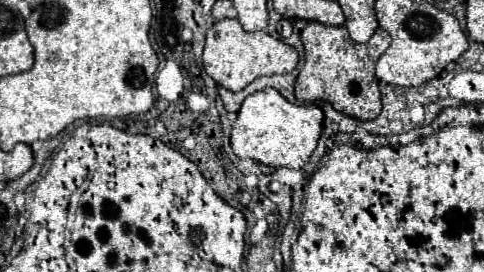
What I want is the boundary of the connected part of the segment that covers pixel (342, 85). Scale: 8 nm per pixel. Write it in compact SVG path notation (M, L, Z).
M310 21L300 31L300 39L304 47L304 63L294 87L298 101L326 99L334 109L354 115L360 121L376 119L382 113L380 87L374 75L374 65L378 57L390 47L390 35L384 29L378 29L366 45L354 45L344 25L330 27Z

